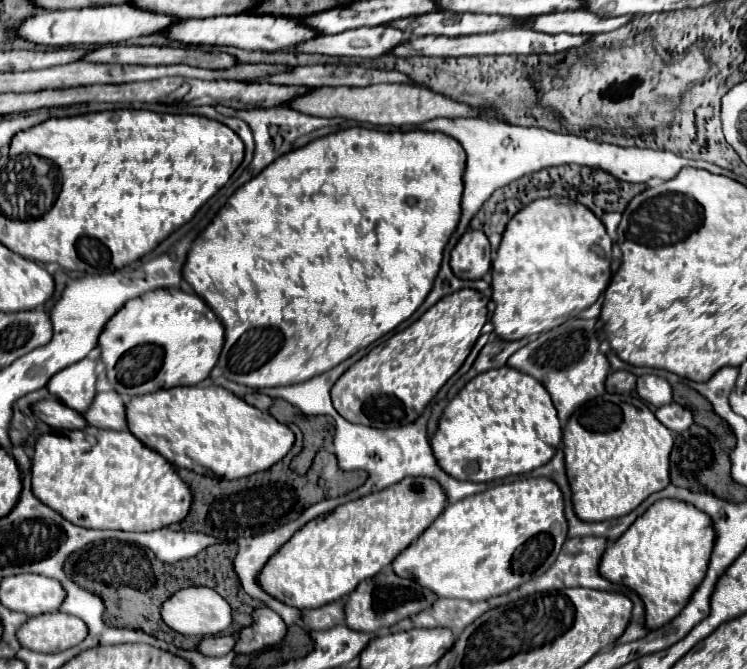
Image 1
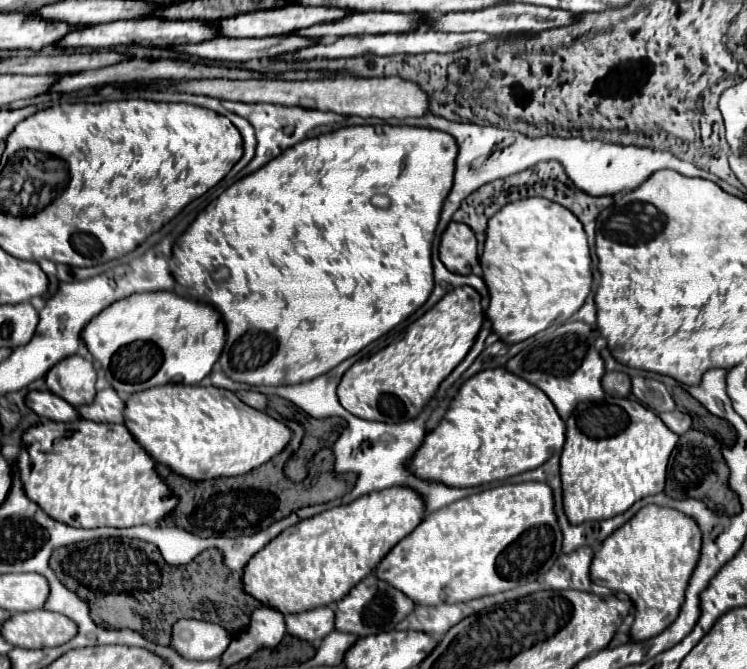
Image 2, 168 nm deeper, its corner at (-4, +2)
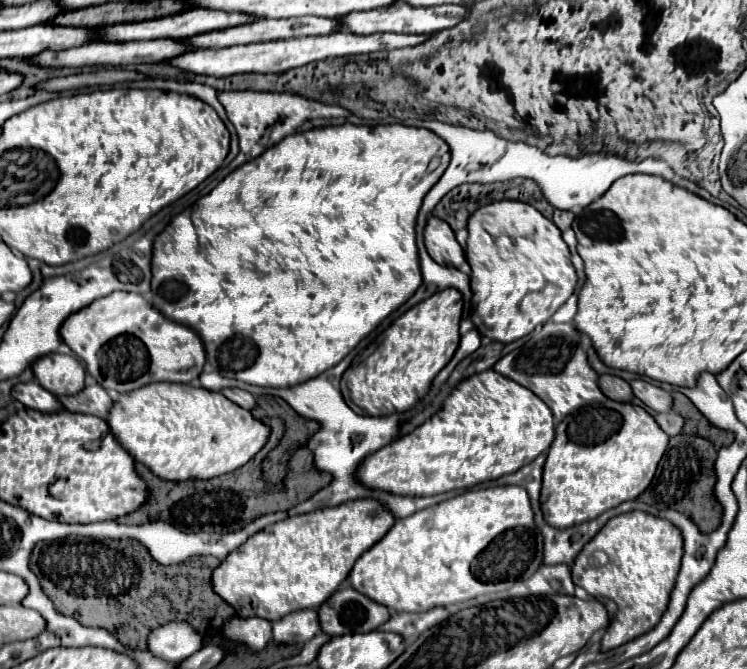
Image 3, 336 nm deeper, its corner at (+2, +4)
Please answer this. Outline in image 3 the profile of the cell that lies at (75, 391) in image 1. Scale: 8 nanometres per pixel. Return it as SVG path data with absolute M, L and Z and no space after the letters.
M53 352L49 356L33 360L31 370L39 384L55 396L75 394L83 388L85 370L73 356Z

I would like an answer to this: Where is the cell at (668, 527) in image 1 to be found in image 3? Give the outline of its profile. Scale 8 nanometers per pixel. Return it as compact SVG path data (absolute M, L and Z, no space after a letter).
M637 510L611 518L595 534L595 538L583 546L581 554L575 558L571 566L573 584L587 590L587 594L595 598L605 596L617 604L617 614L601 638L601 652L613 650L629 640L635 640L637 636L653 628L657 620L661 620L661 612L665 612L665 604L669 602L669 592L673 590L673 580L677 578L679 566L681 566L681 534L677 532L677 528L673 528L673 524L669 524L667 520Z

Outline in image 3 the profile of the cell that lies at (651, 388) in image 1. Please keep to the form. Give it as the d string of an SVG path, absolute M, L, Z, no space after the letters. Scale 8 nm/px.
M633 380L631 388L635 396L645 402L655 412L669 412L671 410L671 394L667 394L663 388L647 382L647 380Z

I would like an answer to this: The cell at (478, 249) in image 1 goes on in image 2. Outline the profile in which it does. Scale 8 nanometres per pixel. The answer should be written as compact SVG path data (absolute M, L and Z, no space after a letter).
M451 222L439 246L441 262L455 274L471 274L479 266L477 238L467 224Z

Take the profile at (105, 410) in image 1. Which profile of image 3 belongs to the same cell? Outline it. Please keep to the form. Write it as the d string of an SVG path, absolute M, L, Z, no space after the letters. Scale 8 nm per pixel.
M99 384L85 386L81 392L73 396L61 396L59 400L63 408L67 408L69 412L83 412L83 414L99 416L99 418L107 418L109 408L113 404L111 396Z

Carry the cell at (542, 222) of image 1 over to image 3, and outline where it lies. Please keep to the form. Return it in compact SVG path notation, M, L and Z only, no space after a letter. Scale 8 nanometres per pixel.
M501 200L491 202L475 210L467 224L469 238L465 248L465 258L471 266L471 312L469 318L481 336L487 336L495 342L515 342L527 336L537 324L545 324L555 310L575 292L577 276L569 260L569 248L565 244L561 231L547 220L533 206L519 200Z

